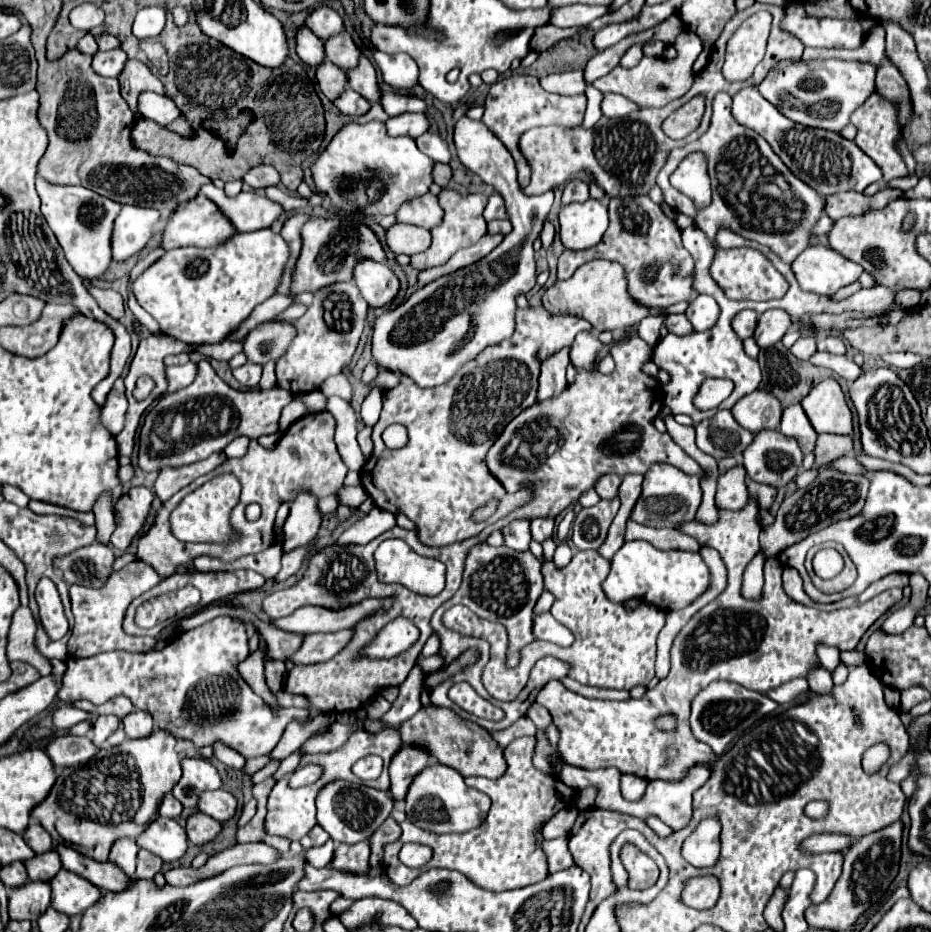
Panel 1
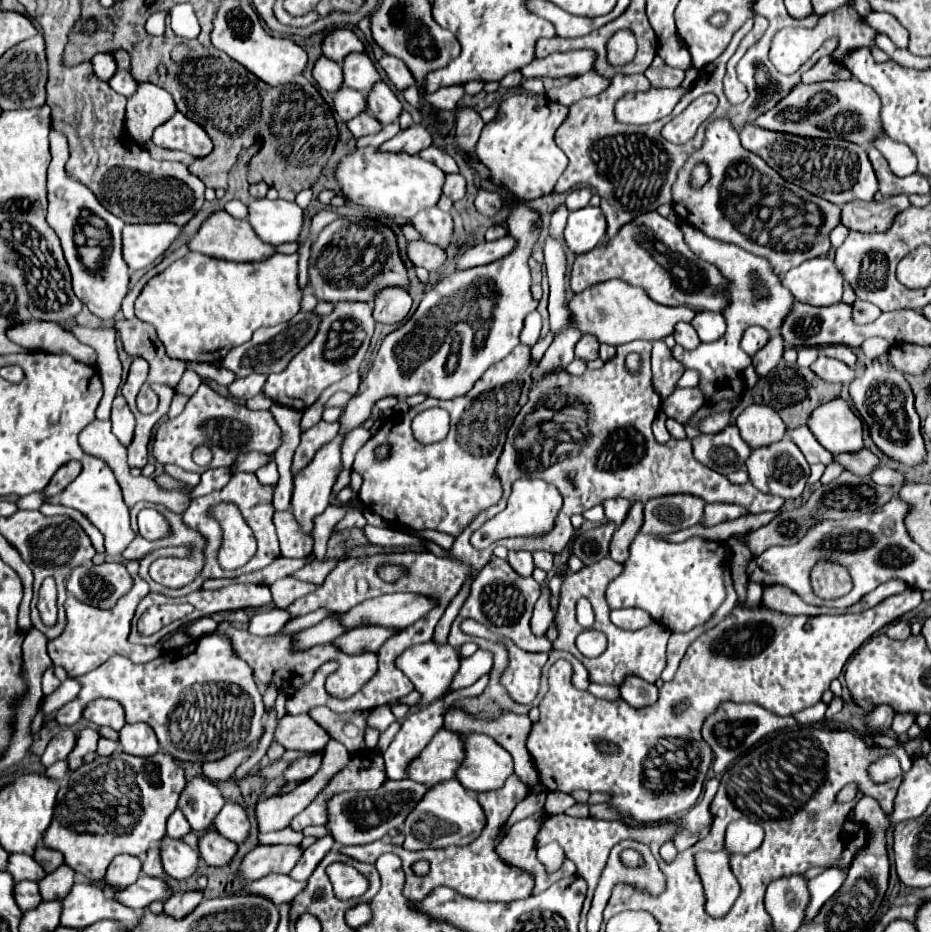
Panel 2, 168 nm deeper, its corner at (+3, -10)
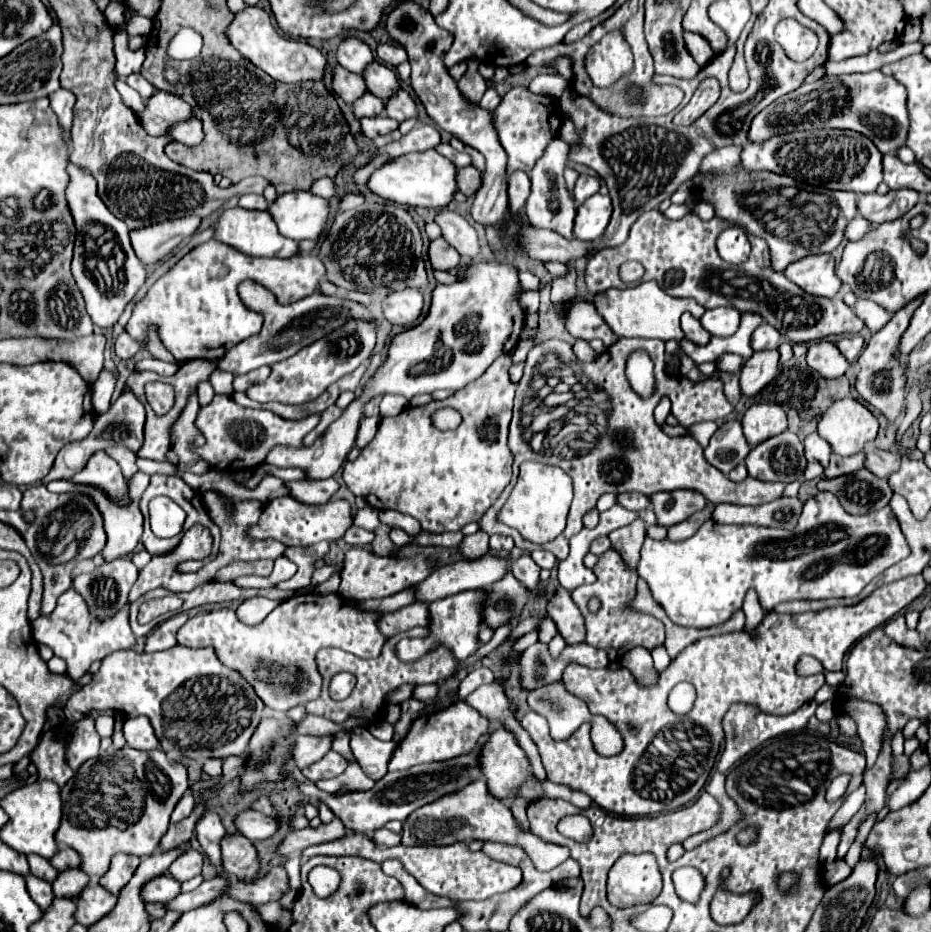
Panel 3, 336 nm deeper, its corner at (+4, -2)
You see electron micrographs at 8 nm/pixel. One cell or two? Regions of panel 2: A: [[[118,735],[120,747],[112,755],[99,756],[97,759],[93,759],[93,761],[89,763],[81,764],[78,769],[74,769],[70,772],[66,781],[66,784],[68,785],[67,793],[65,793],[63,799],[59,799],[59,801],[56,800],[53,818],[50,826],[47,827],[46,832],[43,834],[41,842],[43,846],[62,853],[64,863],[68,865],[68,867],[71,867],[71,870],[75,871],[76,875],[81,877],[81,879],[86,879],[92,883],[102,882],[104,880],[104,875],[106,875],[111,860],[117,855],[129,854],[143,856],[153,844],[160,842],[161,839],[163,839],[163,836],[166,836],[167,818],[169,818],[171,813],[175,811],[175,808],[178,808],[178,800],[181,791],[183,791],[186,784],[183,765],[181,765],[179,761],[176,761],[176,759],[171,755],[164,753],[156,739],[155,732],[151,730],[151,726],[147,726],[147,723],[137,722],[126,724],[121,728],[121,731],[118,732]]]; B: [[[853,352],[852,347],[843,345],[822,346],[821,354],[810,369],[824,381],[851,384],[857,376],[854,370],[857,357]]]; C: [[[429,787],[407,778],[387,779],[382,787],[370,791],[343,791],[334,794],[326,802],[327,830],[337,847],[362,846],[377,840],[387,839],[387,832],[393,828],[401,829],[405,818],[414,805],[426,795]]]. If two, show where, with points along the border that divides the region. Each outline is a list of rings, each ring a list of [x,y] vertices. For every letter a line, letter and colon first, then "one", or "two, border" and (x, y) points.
A: two, border (118, 749), (136, 756), (149, 756), (161, 749)
B: two, border (821, 354), (836, 358), (853, 368)
C: one

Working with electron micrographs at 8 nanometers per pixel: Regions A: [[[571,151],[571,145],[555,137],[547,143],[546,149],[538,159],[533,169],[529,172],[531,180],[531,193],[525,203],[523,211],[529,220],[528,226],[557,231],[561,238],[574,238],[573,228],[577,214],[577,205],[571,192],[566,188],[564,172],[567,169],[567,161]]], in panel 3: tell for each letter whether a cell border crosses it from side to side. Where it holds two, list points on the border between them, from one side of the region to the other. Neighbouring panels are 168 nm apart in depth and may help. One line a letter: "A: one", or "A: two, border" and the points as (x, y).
A: one

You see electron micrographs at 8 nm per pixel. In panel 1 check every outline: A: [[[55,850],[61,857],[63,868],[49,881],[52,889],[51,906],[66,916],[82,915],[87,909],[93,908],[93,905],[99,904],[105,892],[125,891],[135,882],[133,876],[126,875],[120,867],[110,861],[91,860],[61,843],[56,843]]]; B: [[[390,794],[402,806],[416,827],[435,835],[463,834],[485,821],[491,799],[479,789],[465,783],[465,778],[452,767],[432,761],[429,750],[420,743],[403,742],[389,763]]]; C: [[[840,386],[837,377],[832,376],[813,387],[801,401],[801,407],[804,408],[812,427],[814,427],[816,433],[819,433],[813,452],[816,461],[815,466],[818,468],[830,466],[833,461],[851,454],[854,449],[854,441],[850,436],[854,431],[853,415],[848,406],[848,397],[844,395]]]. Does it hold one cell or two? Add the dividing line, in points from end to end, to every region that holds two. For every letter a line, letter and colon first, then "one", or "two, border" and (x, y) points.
A: two, border (62, 868), (83, 876), (105, 891)
B: two, border (432, 761), (411, 781), (405, 793), (403, 805)
C: two, border (819, 434), (835, 433), (849, 435)

